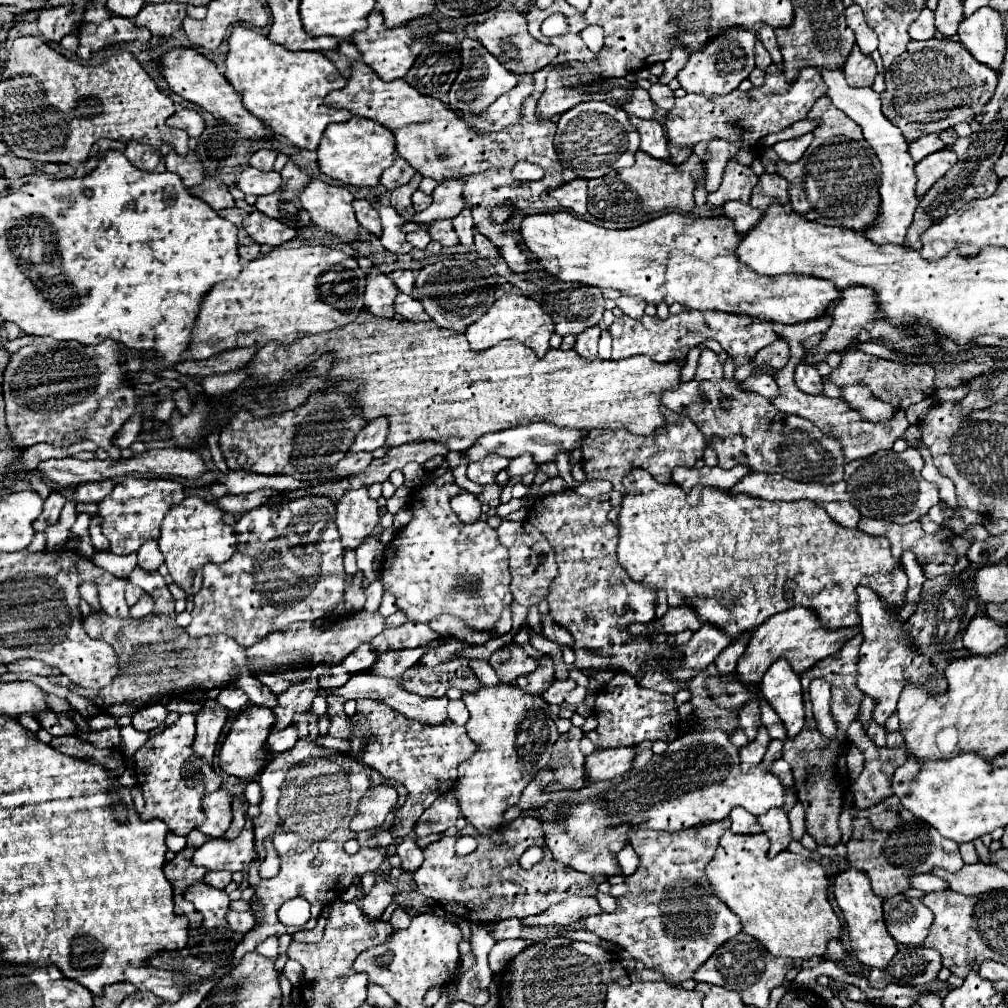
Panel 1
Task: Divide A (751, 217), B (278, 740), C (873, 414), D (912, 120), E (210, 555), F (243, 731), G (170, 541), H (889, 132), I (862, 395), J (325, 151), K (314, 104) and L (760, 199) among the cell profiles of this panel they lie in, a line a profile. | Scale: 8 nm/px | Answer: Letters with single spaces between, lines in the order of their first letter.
A
B
C I
D
E G
F
H
J
K
L

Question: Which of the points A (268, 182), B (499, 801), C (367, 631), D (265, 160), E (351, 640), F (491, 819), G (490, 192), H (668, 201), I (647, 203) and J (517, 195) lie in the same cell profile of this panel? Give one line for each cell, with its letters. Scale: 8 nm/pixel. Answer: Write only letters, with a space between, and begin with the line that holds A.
A
B F
C E
D
G J
H I

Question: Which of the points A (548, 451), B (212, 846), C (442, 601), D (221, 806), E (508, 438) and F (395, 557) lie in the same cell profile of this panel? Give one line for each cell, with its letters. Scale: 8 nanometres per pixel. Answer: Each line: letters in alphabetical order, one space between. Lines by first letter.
A E
B
C F
D

